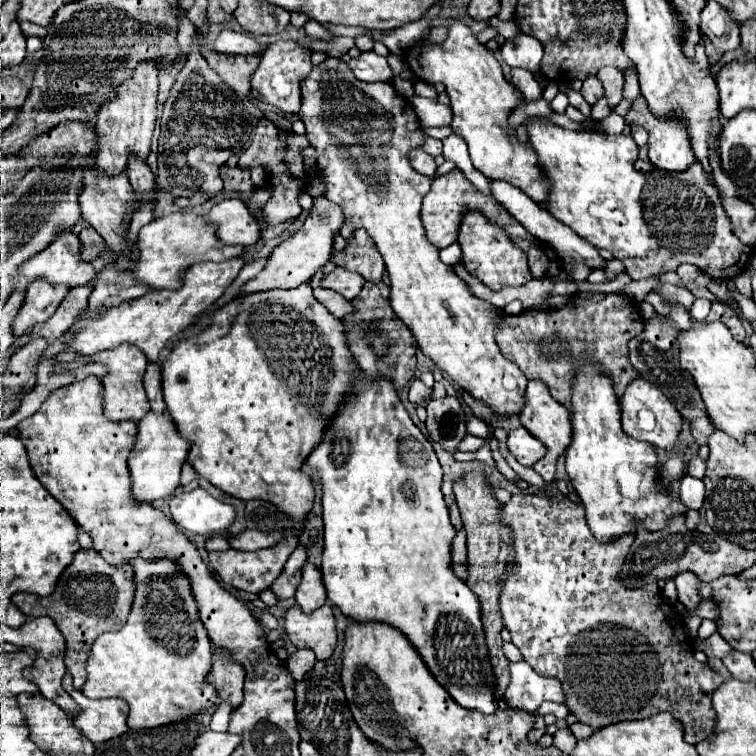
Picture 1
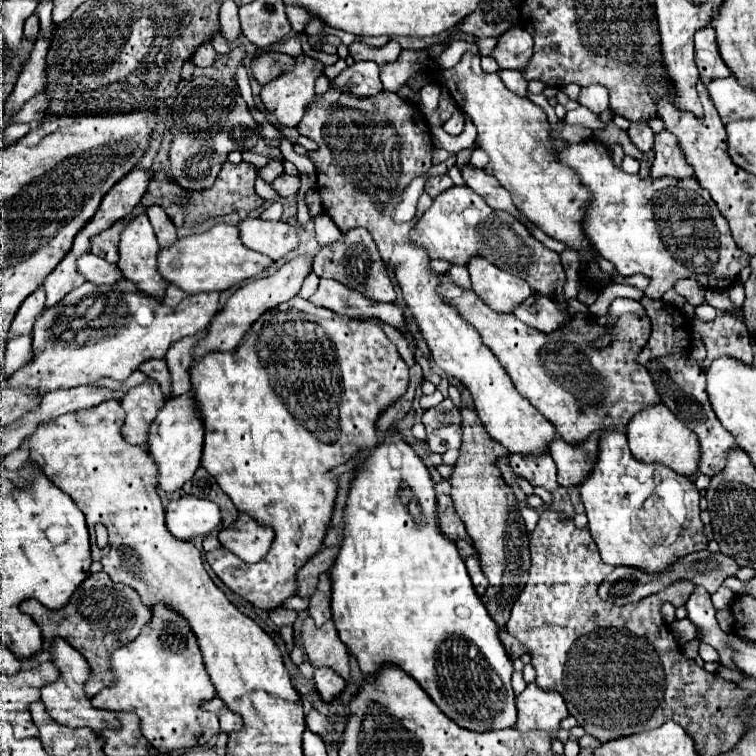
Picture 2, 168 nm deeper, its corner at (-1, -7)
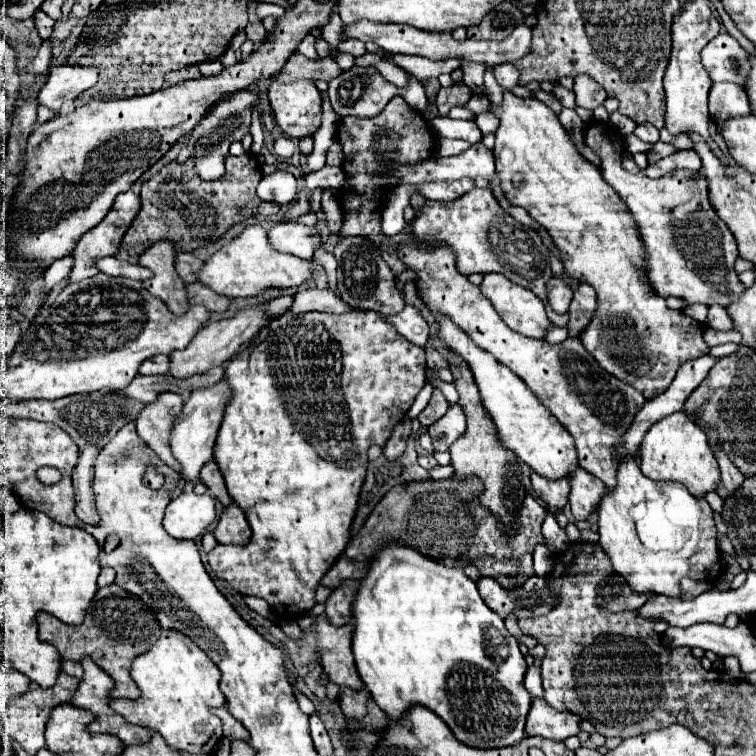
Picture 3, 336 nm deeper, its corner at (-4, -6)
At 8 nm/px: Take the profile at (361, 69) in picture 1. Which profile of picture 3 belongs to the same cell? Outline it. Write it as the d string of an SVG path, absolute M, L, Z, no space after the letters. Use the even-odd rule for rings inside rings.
M352 66L328 82L328 98L338 116L378 116L394 96L394 84L386 82L376 68Z

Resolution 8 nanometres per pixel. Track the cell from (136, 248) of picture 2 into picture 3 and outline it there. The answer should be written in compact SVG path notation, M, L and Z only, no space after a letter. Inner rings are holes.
M156 242L140 256L140 264L154 272L150 280L142 282L144 288L150 294L160 296L172 314L182 316L184 312L188 312L190 302L186 294L186 284L180 280L174 268L176 264L174 246L170 242Z

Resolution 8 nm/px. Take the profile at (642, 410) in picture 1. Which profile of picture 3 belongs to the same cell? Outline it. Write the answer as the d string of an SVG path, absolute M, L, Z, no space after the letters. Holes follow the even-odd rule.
M684 412L662 418L646 432L644 442L640 444L640 470L652 480L680 482L696 498L704 498L708 492L714 492L716 480L720 480L716 456L712 456L712 448L708 448L706 434L688 420Z

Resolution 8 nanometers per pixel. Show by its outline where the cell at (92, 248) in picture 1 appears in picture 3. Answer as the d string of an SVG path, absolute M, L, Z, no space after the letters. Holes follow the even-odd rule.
M248 152L242 156L228 154L224 158L224 166L226 172L222 178L206 182L196 176L192 158L188 158L182 164L170 162L148 182L144 182L140 194L142 208L128 228L116 258L136 264L140 252L144 252L144 248L148 248L148 244L154 244L156 240L168 240L184 252L194 252L210 242L220 240L234 224L258 214L258 208L262 204L262 200L256 196L256 186L262 178L260 164L256 164L254 156Z

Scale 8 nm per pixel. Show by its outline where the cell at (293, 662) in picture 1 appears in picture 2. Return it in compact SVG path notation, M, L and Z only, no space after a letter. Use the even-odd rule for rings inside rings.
M317 667L313 673L313 679L315 679L319 695L323 695L323 701L331 701L345 687L345 681L329 667Z

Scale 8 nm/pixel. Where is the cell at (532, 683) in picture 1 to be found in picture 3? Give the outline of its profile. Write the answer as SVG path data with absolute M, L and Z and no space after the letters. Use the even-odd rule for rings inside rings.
M534 698L526 720L526 734L564 742L570 736L578 736L580 722L582 722L580 716L568 712L556 712L546 704L546 700Z

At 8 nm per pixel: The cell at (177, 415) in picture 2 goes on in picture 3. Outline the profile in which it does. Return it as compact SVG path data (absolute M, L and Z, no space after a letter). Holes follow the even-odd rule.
M220 380L214 386L206 386L206 388L196 388L190 398L184 404L184 410L180 414L180 418L174 424L172 430L172 440L170 440L170 448L172 454L176 456L176 460L182 464L182 478L192 482L198 478L200 468L214 456L214 444L216 444L216 436L222 424L222 416L224 416L224 408L230 400L232 392L228 388L226 380Z

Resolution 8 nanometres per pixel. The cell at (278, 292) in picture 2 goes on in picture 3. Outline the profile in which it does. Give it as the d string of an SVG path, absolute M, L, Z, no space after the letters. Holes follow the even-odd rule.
M258 302L258 304L248 306L246 310L238 312L238 314L232 316L232 318L224 318L224 320L210 322L210 324L202 326L184 350L174 350L174 352L170 354L170 368L168 368L166 374L184 380L184 378L188 378L188 376L192 376L192 374L208 372L212 366L218 366L218 364L224 364L226 360L230 360L230 358L238 352L238 348L240 348L244 342L248 342L248 340L260 330L260 326L266 324L268 316L264 316L262 304L264 304L264 302Z

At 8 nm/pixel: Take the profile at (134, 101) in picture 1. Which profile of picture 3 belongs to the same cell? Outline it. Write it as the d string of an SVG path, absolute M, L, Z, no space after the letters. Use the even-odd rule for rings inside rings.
M132 190L122 192L122 194L116 196L116 202L110 208L110 212L106 214L106 218L98 226L94 226L92 230L88 230L80 238L78 246L74 248L74 252L72 252L72 256L74 256L74 268L70 272L70 282L80 282L80 280L86 280L86 278L92 278L92 276L98 274L96 260L116 254L116 248L120 248L120 240L124 238L124 232L128 230L128 224L132 224L132 220L136 218L138 210L140 210L140 198Z

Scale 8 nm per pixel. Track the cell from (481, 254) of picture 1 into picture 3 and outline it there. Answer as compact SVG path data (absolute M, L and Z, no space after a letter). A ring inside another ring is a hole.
M486 274L480 290L492 302L506 326L510 326L514 332L540 340L546 336L550 322L542 300L534 292L508 282L506 276L500 274Z

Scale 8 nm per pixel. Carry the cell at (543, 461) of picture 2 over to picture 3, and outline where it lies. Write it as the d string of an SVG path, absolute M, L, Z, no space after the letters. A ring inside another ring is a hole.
M532 474L532 486L534 486L536 494L542 498L542 502L546 504L550 514L556 514L566 506L568 492L570 492L570 484L566 478L544 480L542 476Z

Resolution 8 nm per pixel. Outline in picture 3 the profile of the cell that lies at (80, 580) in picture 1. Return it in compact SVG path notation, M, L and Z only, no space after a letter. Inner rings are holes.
M110 584L96 592L86 620L80 626L68 626L50 614L38 614L38 638L52 644L64 660L80 662L84 656L90 656L106 674L114 678L116 688L112 690L112 698L140 698L140 690L130 678L130 666L136 656L144 654L152 646L150 638L152 642L160 638L160 632L162 628L156 620L156 612L152 612L152 608L148 608L134 594L122 590L118 584Z

